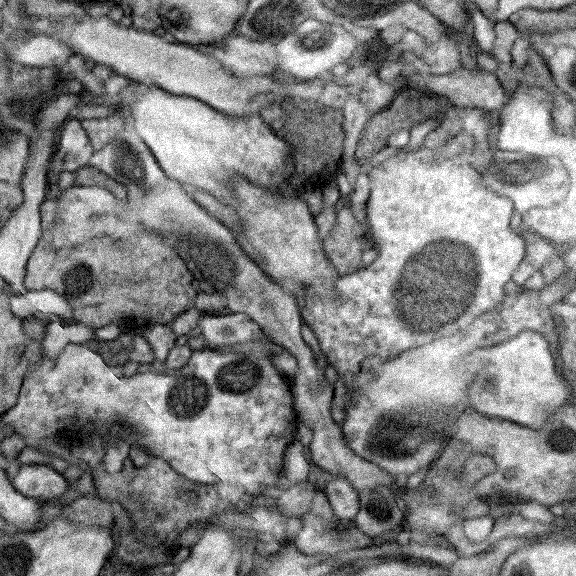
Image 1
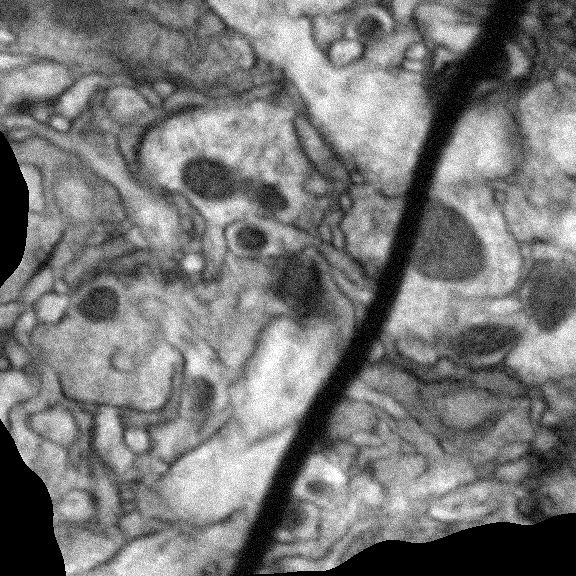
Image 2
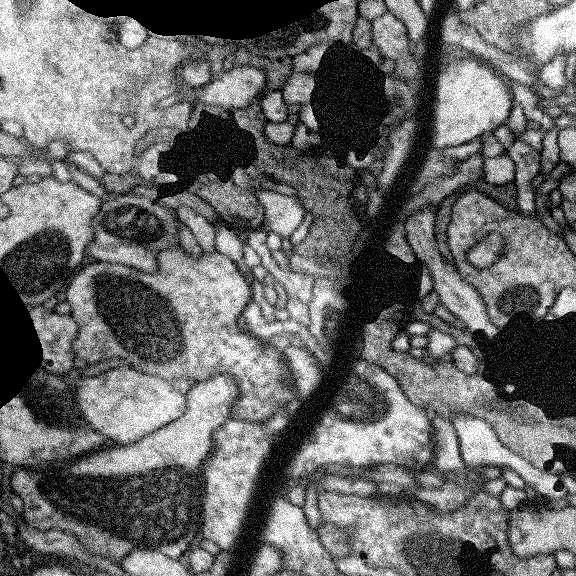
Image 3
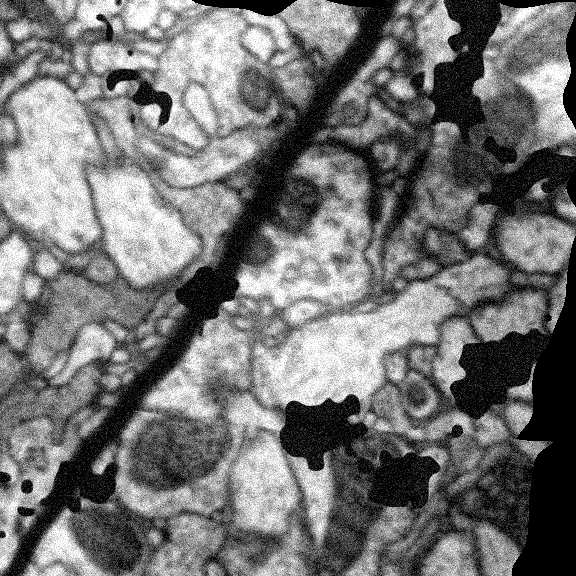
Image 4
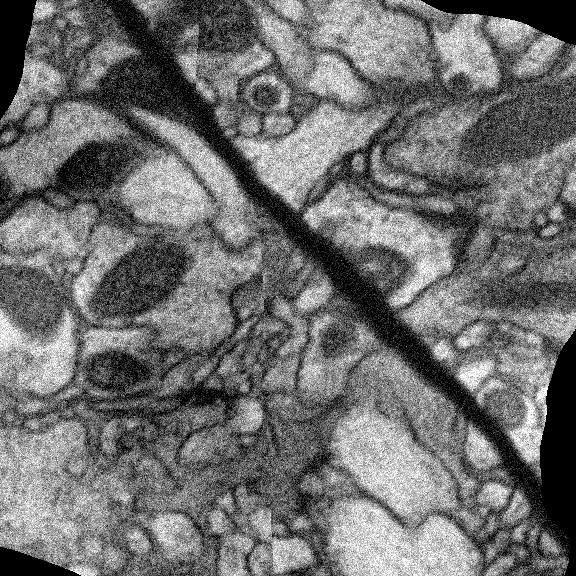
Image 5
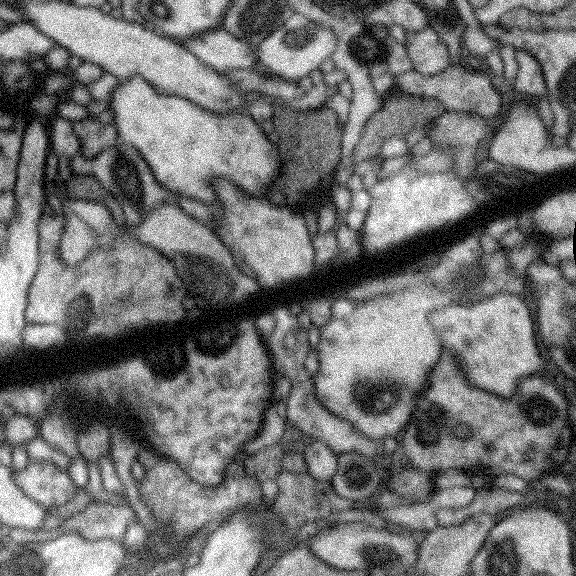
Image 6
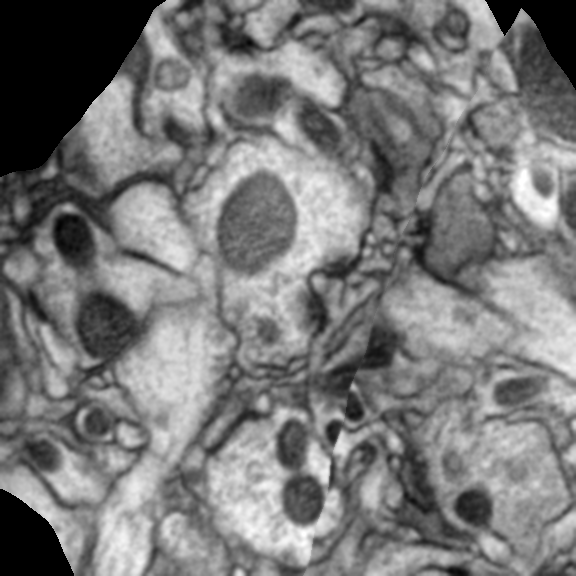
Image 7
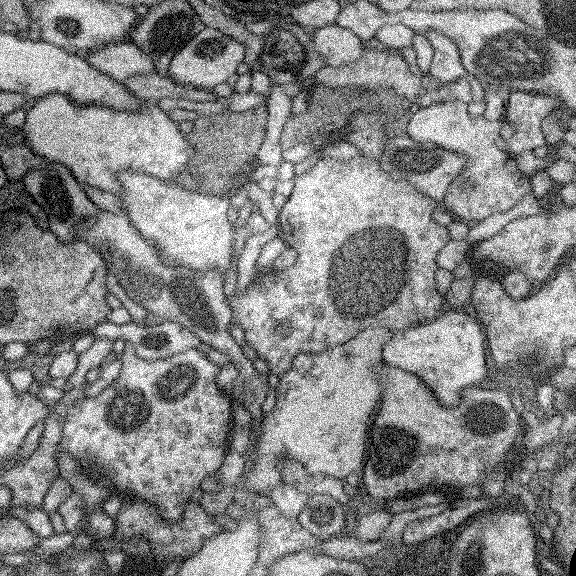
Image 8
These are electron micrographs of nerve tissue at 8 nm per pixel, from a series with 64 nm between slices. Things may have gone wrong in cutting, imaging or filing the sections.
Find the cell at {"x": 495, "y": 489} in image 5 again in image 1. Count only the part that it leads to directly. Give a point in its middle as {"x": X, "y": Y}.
{"x": 127, "y": 159}

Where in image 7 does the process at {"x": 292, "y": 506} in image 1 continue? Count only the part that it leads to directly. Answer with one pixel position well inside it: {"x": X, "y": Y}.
{"x": 186, "y": 502}

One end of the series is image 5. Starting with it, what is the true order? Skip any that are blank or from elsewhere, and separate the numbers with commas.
5, 3, 4, 2, 7, 8, 6, 1

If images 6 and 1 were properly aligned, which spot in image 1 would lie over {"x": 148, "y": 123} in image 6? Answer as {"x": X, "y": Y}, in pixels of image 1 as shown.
{"x": 156, "y": 120}

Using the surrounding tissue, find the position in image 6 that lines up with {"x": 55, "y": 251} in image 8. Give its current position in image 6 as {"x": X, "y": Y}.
{"x": 130, "y": 253}

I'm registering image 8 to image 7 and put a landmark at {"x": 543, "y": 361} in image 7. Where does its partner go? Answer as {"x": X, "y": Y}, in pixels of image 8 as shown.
{"x": 67, "y": 164}

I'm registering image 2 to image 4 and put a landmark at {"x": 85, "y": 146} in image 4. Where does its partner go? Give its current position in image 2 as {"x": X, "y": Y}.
{"x": 211, "y": 457}

